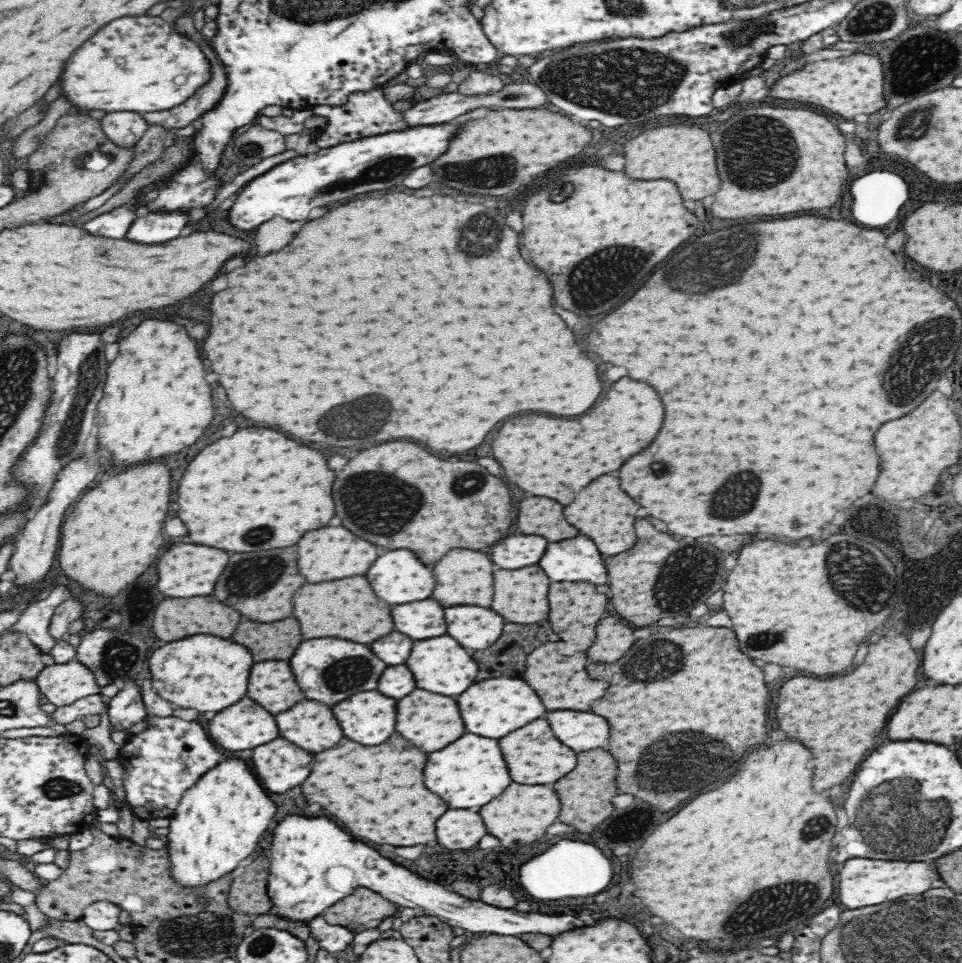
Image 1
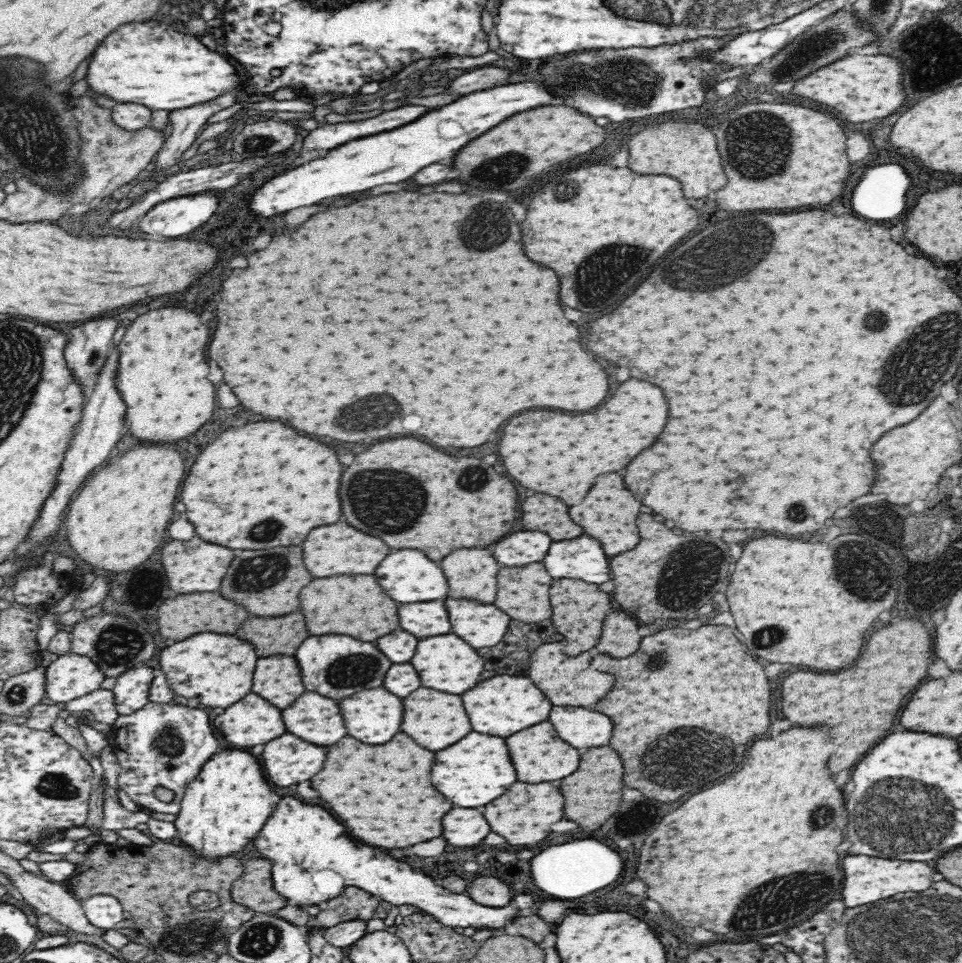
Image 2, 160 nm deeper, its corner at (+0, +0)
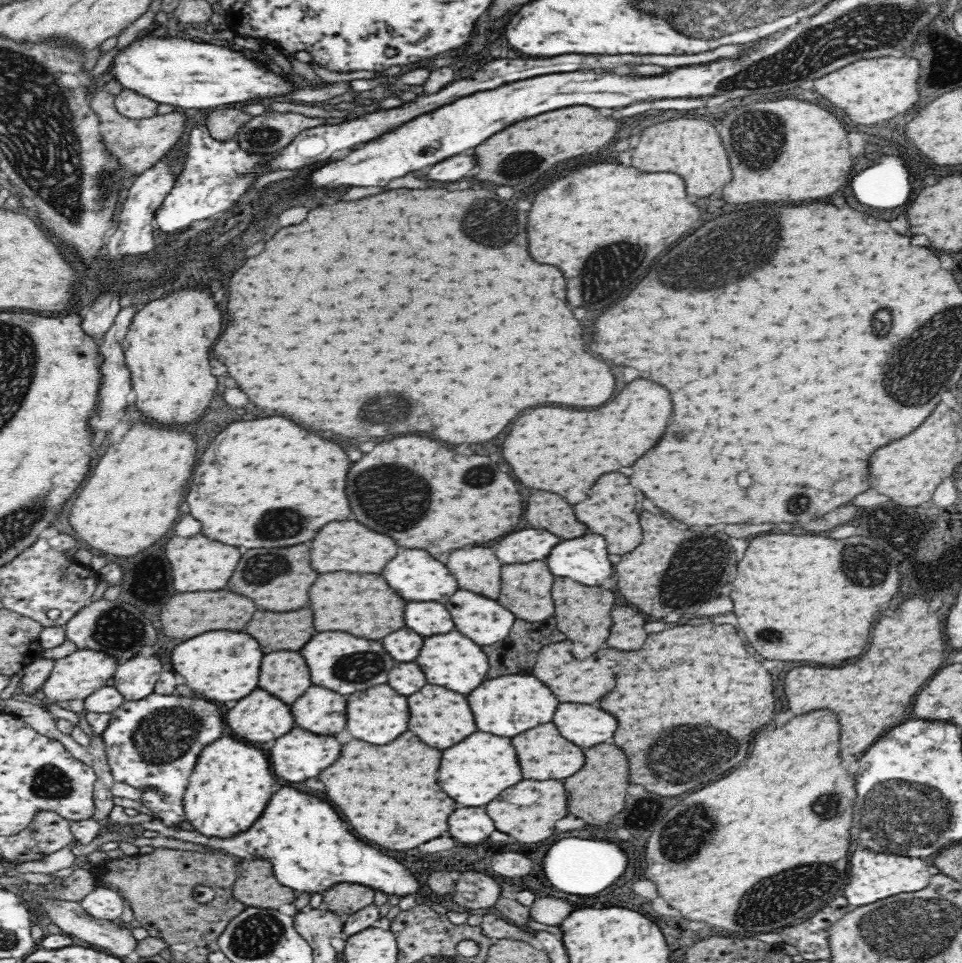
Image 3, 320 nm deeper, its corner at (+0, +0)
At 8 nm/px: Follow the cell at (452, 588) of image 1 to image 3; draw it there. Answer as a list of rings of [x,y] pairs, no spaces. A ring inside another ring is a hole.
[[[476,546],[470,550],[456,550],[450,554],[448,564],[450,572],[458,580],[458,588],[470,592],[482,592],[496,600],[500,596],[500,560],[490,548]]]

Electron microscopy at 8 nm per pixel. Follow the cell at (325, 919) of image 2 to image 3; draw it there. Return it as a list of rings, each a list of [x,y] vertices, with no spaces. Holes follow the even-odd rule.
[[[340,883],[324,890],[323,907],[336,915],[348,916],[374,903],[374,888],[363,884]]]

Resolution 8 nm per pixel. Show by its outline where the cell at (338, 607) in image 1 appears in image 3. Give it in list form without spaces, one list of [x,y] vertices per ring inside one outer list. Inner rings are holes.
[[[320,574],[314,588],[310,588],[310,606],[314,610],[314,626],[318,632],[340,630],[366,640],[380,640],[390,632],[390,628],[398,630],[404,624],[404,602],[388,588],[380,574]]]

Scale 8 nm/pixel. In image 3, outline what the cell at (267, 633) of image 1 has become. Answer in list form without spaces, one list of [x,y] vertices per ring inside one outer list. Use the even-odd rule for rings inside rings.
[[[300,608],[296,612],[256,612],[254,618],[250,620],[246,632],[250,632],[250,636],[254,636],[260,642],[262,650],[268,654],[268,652],[286,650],[286,648],[300,650],[316,634],[316,628],[312,624],[312,610]]]

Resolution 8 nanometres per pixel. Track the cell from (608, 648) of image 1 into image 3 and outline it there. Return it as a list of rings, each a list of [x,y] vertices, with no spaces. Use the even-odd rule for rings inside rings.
[[[620,606],[612,612],[612,630],[608,638],[608,646],[616,650],[634,650],[642,648],[646,642],[646,632],[644,632],[644,616],[636,612],[630,606]]]

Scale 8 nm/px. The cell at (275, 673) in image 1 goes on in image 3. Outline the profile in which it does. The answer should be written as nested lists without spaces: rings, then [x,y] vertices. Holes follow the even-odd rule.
[[[282,650],[264,656],[260,668],[260,688],[280,700],[286,700],[286,704],[292,704],[310,686],[310,670],[300,652]]]

